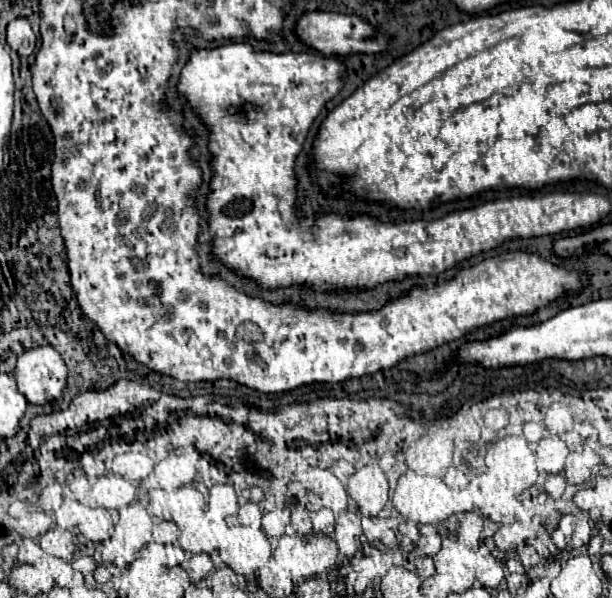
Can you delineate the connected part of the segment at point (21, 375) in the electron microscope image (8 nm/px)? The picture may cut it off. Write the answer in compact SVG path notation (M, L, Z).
M50 344L34 346L22 352L14 370L18 390L32 404L58 400L66 386L66 376L66 364L58 350L54 350Z

